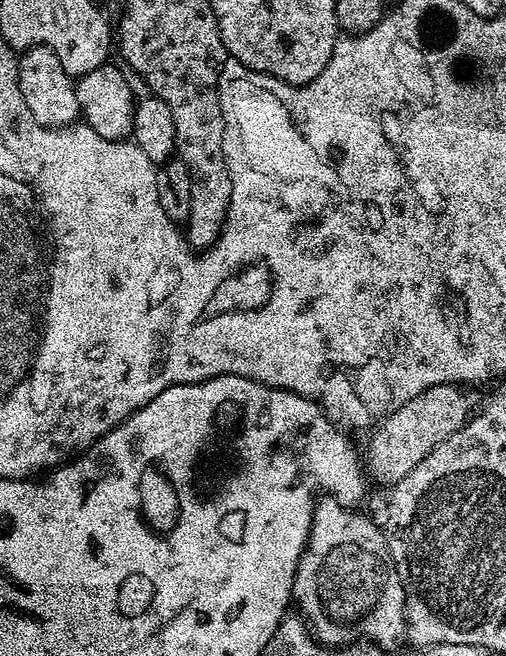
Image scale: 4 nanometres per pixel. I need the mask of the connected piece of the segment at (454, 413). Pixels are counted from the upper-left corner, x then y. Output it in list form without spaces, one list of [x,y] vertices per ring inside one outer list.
[[[458,384],[430,386],[426,390],[422,390],[422,394],[410,398],[410,402],[398,406],[392,413],[379,421],[374,428],[376,433],[368,440],[367,475],[371,479],[373,476],[380,484],[395,486],[402,478],[406,478],[406,474],[410,474],[410,470],[414,470],[414,466],[418,466],[418,462],[422,462],[422,458],[429,456],[442,442],[446,442],[446,438],[450,438],[455,432],[462,430],[478,408],[478,400],[476,404],[475,394],[467,392],[466,389],[467,387]]]

